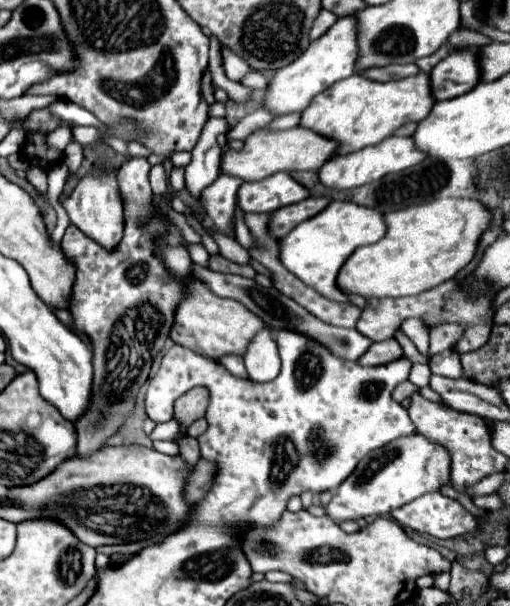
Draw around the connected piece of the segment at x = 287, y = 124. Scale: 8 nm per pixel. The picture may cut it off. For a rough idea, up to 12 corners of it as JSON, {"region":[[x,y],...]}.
{"region":[[301,112],[277,116],[267,128],[299,126]]}

